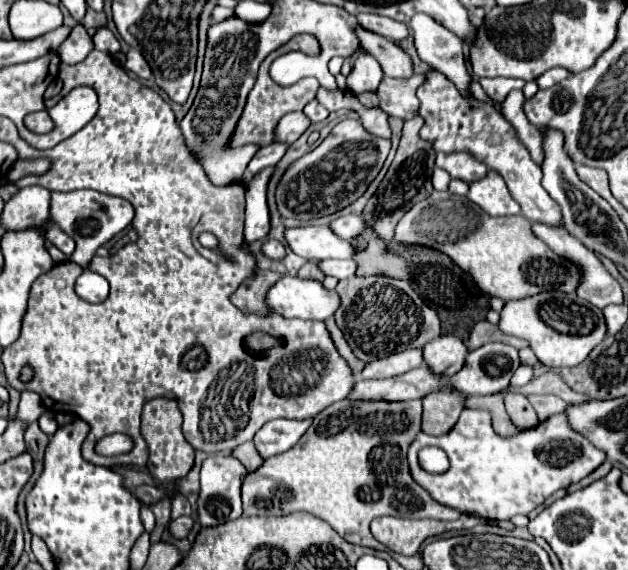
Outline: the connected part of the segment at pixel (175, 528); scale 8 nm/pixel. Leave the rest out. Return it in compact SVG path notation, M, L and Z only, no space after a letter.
M180 516L180 518L170 522L170 530L172 530L172 534L176 538L186 538L188 532L192 530L192 526L194 526L194 518L192 516Z

